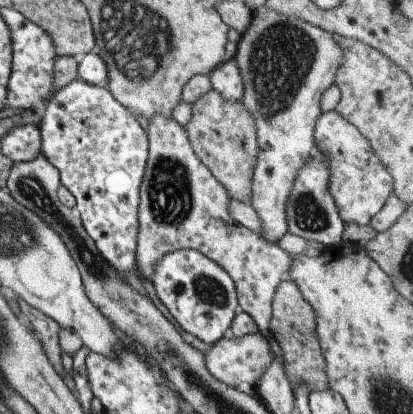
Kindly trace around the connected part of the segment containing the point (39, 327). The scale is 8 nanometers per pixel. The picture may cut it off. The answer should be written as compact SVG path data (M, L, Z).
M18 299L17 302L22 317L29 321L29 325L33 327L33 331L41 338L41 345L55 373L57 373L57 375L65 381L65 385L75 393L75 385L73 385L73 381L71 381L71 376L67 375L67 373L61 369L61 362L59 361L58 323L54 319L51 319L51 317L47 317L44 313L41 313L38 309L31 307L27 302L21 299Z

